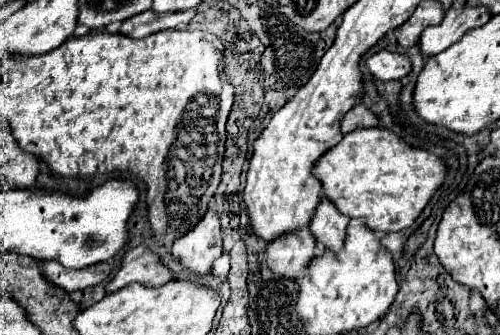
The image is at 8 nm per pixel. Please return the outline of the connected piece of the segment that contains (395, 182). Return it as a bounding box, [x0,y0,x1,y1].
[312,105,446,233]

